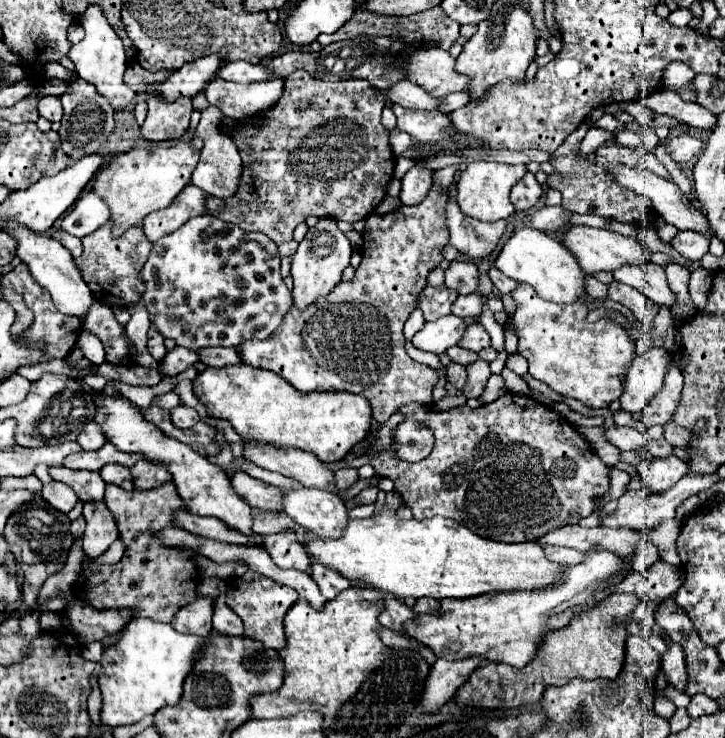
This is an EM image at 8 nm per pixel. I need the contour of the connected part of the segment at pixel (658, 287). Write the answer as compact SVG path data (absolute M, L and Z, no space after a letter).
M653 262L643 264L643 266L631 264L625 268L619 268L617 272L613 272L613 276L617 282L623 282L623 284L637 288L639 292L643 292L649 300L653 300L659 306L671 308L677 302L675 292L667 284L665 270Z

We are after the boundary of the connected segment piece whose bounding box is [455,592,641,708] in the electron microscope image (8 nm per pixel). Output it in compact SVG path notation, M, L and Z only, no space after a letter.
M611 594L609 598L603 600L603 604L597 604L591 612L581 614L577 620L567 624L561 630L549 632L537 650L537 656L525 666L525 668L513 668L503 662L487 662L485 666L477 668L469 680L457 690L457 702L459 704L473 704L481 708L515 708L523 704L537 704L545 692L547 686L563 686L573 678L583 678L583 680L595 680L595 678L611 678L615 680L625 664L625 642L627 642L627 626L633 622L633 614L637 606L641 604L641 598L637 594Z

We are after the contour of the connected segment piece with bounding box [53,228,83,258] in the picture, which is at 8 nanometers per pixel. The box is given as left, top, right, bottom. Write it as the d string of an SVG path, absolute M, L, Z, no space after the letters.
M61 228L53 232L53 238L55 238L55 240L59 240L59 242L61 242L61 244L63 244L63 246L65 246L65 248L67 248L67 250L69 250L69 252L75 256L75 258L77 258L77 256L83 252L81 238L71 236L71 234L67 234L67 232L65 232L65 230L61 230Z

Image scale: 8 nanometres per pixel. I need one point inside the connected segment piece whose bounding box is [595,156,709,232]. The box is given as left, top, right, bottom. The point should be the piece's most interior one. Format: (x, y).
(668, 201)

